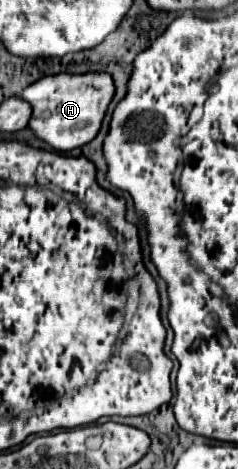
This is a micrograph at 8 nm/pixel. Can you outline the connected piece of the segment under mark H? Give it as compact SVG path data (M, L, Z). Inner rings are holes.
M89 72L89 74L55 74L45 76L23 90L21 98L33 106L33 118L29 120L29 128L37 134L37 138L45 140L55 150L67 152L91 142L101 130L103 116L107 106L115 96L115 84L111 74Z

